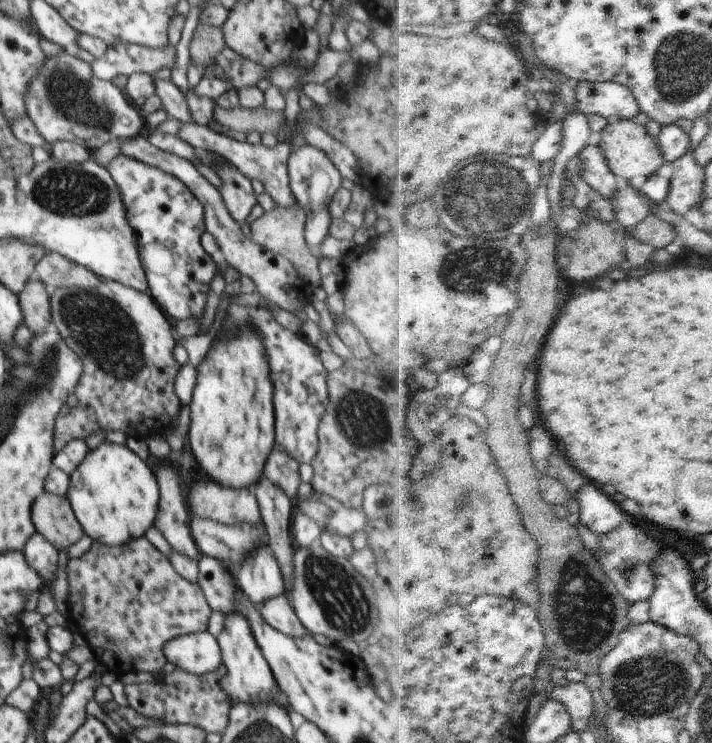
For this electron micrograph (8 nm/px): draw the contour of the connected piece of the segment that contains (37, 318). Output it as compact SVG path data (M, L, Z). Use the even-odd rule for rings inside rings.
M31 277L24 290L17 295L18 304L24 316L24 323L33 335L47 330L52 322L50 310L50 296L44 284L35 277Z

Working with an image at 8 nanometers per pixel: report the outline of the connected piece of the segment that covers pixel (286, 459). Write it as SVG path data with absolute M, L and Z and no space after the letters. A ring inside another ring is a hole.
M272 450L272 454L268 456L266 468L264 468L264 476L280 486L288 498L295 498L298 493L298 488L302 480L300 480L299 463L286 454L284 450Z

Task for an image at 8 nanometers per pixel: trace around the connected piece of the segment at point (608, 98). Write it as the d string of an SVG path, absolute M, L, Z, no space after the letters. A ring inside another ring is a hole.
M580 82L576 87L578 108L586 114L596 114L608 120L633 119L642 114L636 94L616 82Z

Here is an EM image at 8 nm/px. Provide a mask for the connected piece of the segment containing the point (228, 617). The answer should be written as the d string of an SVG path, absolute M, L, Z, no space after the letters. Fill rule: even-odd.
M224 614L224 626L216 640L221 651L223 666L226 668L226 675L221 679L221 688L230 696L232 703L276 700L285 706L282 692L274 682L270 666L257 646L248 620L242 614Z

